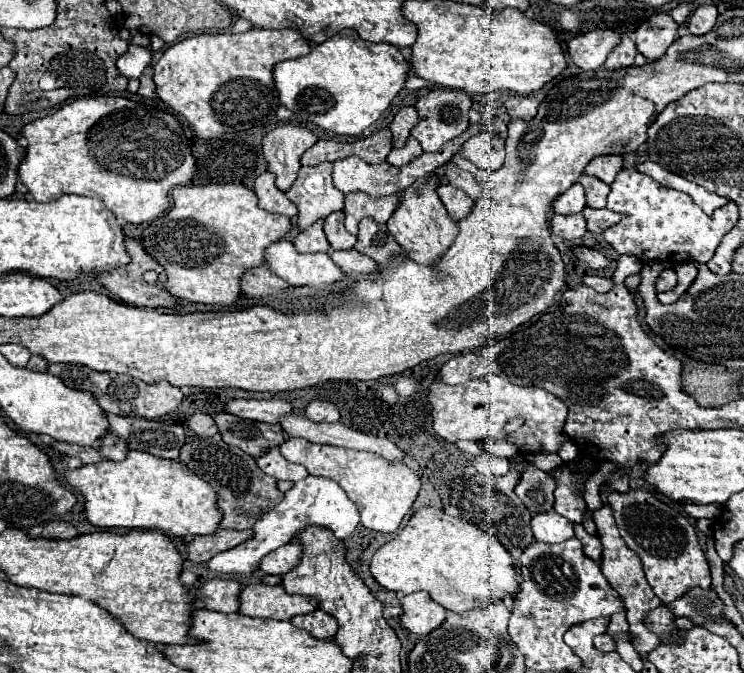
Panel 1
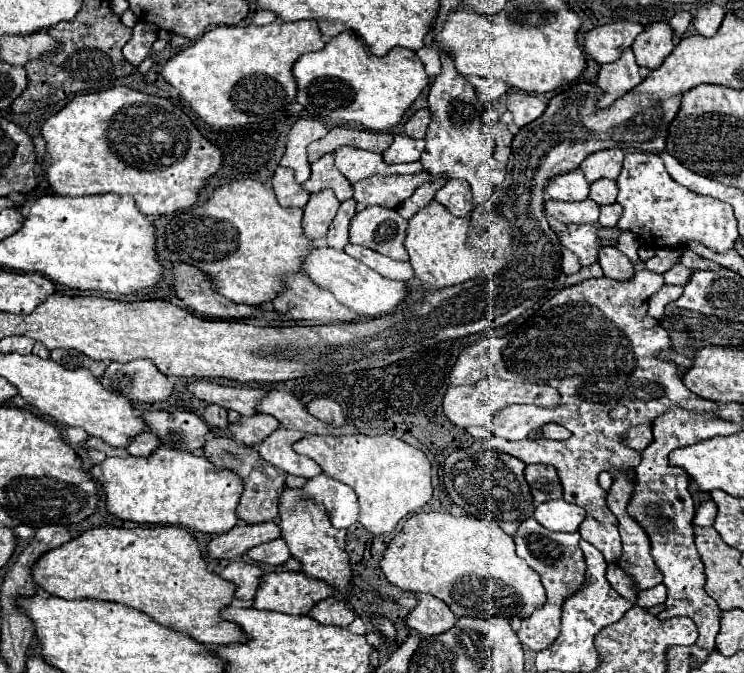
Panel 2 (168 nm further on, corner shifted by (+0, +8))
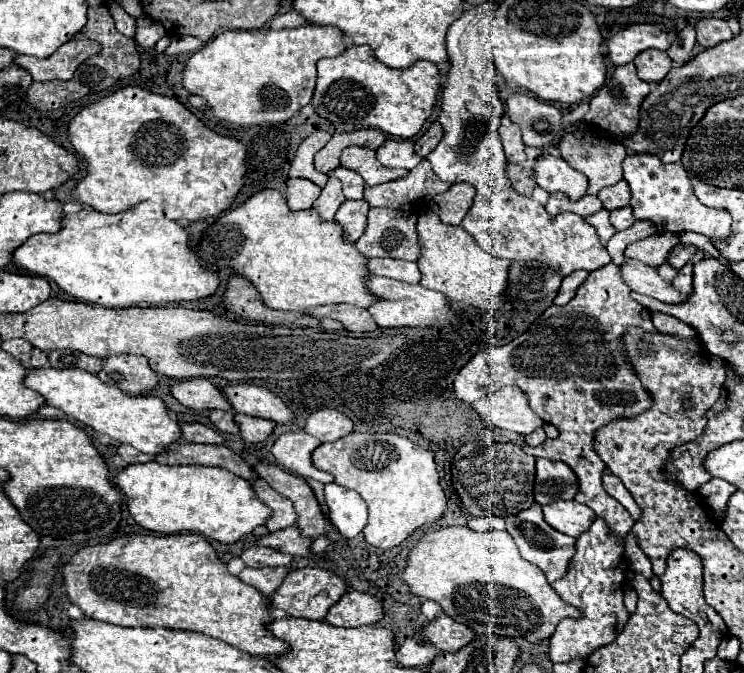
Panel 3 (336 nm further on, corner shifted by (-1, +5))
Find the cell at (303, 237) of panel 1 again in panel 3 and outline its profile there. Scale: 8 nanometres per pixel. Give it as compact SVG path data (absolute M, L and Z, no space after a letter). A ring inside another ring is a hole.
M329 178L327 186L321 190L321 196L315 200L313 208L319 212L319 216L323 220L331 220L343 200L345 200L345 196L343 196L343 190L341 190L339 180Z

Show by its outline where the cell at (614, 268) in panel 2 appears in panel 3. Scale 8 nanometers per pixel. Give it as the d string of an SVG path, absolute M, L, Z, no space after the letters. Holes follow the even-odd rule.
M625 260L621 266L621 276L631 286L631 290L657 298L665 304L679 304L687 298L673 286L673 282L663 280L657 274L657 268L651 268L639 260Z

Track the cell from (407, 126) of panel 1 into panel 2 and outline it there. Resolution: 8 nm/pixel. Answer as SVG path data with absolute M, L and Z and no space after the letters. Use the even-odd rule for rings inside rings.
M418 109L414 111L414 115L404 123L404 135L414 137L414 139L422 139L426 133L426 127L430 123L430 113L428 109Z

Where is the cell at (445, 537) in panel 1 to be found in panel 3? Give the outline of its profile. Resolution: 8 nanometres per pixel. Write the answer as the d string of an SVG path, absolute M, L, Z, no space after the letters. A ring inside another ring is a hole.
M447 526L435 532L427 532L409 552L403 580L409 584L413 594L427 600L435 600L437 604L447 602L443 606L445 614L453 616L461 624L467 624L471 630L483 636L525 638L531 644L539 644L541 640L553 636L557 624L563 618L581 618L581 612L575 606L563 602L559 594L551 588L543 570L521 558L517 544L507 532L489 530L481 534L463 526Z

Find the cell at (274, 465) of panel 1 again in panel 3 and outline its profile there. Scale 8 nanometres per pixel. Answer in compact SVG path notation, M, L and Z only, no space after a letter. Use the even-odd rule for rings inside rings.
M291 432L291 434L281 434L273 444L271 452L279 460L279 464L291 474L329 484L333 482L333 476L315 468L315 464L311 462L311 454L319 444L321 442L309 436L307 432Z

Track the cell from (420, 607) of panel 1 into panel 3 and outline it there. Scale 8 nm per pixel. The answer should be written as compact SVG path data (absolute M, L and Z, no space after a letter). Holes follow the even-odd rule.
M441 614L437 620L429 622L429 626L423 632L429 638L429 642L435 644L441 652L457 652L459 648L465 648L471 640L477 638L471 628L455 622L447 614Z

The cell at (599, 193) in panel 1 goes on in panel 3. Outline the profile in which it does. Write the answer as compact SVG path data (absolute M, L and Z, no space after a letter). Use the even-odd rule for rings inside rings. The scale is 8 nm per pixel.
M621 180L621 182L613 184L613 186L603 188L597 196L599 196L599 200L603 202L603 206L607 210L615 210L615 208L623 208L623 206L629 204L629 200L631 200L629 192L631 192L631 188L627 188L627 182Z

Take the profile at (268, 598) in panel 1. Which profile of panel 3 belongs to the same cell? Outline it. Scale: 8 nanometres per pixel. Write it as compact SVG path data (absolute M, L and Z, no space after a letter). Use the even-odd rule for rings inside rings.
M295 568L291 570L277 592L271 596L271 606L285 610L289 616L307 618L307 620L323 620L329 608L339 602L339 598L347 592L347 584L337 574L323 568Z

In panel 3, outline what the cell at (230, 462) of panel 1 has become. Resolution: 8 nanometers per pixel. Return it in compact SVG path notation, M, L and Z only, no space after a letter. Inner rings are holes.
M263 478L255 480L253 488L255 488L257 496L273 510L273 516L267 522L267 528L271 532L277 532L277 530L283 530L287 526L295 526L297 524L297 512L295 512L295 508L293 508L289 498L285 498L279 492L275 492L273 488L269 488L269 484Z

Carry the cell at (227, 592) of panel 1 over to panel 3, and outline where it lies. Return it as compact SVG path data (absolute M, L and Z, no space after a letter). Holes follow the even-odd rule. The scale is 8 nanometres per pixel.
M277 566L277 568L245 568L239 578L249 584L255 586L261 594L271 596L283 582L283 578L287 576L291 568L289 566Z

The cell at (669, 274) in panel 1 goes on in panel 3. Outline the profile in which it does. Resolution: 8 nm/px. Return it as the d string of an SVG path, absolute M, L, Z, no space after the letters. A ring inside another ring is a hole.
M691 262L685 264L685 266L679 270L677 278L673 280L673 286L679 288L679 292L685 294L685 296L689 296L689 294L693 292L693 264L691 264Z

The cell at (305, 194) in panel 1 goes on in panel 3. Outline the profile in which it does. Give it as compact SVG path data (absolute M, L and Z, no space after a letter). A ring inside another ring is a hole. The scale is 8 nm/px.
M339 166L337 170L329 172L329 176L335 176L335 178L341 180L345 198L349 198L349 200L359 200L359 198L363 198L363 190L365 190L367 184L365 184L365 180L363 180L359 174L355 174L353 170L347 170L347 168Z

